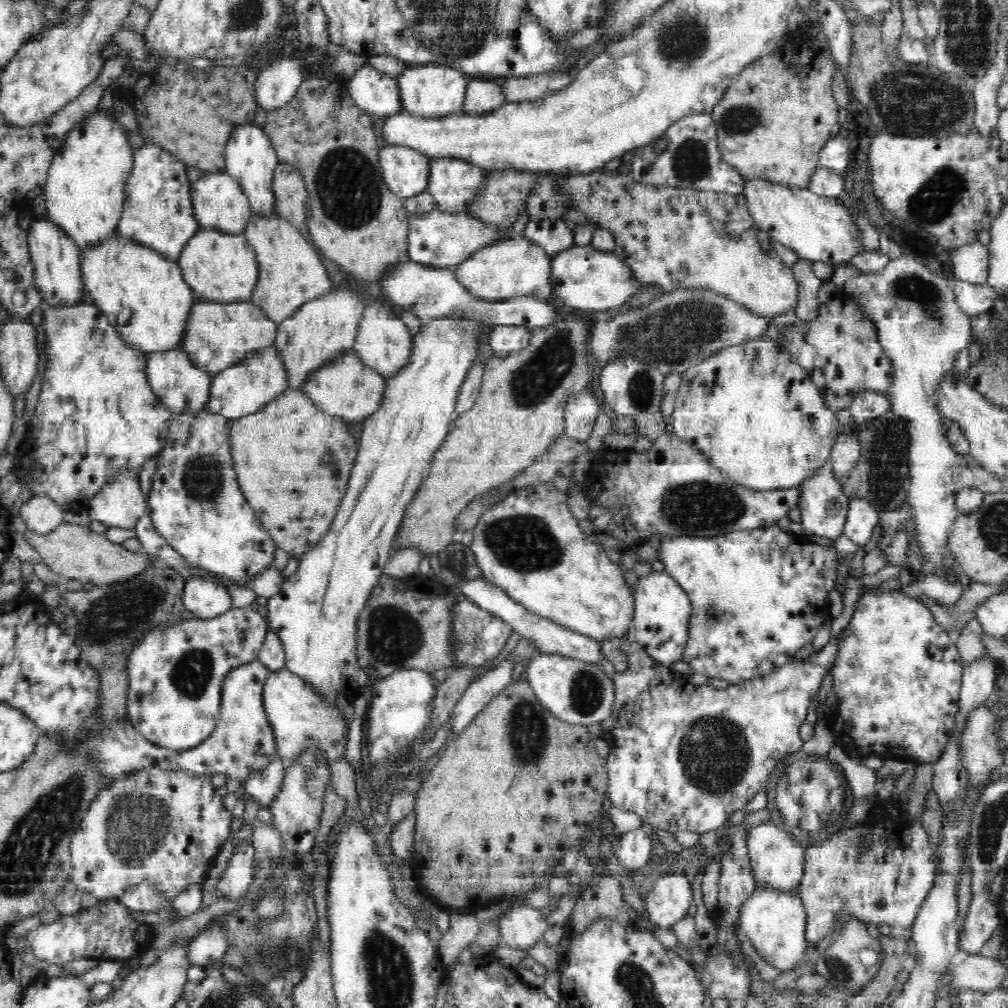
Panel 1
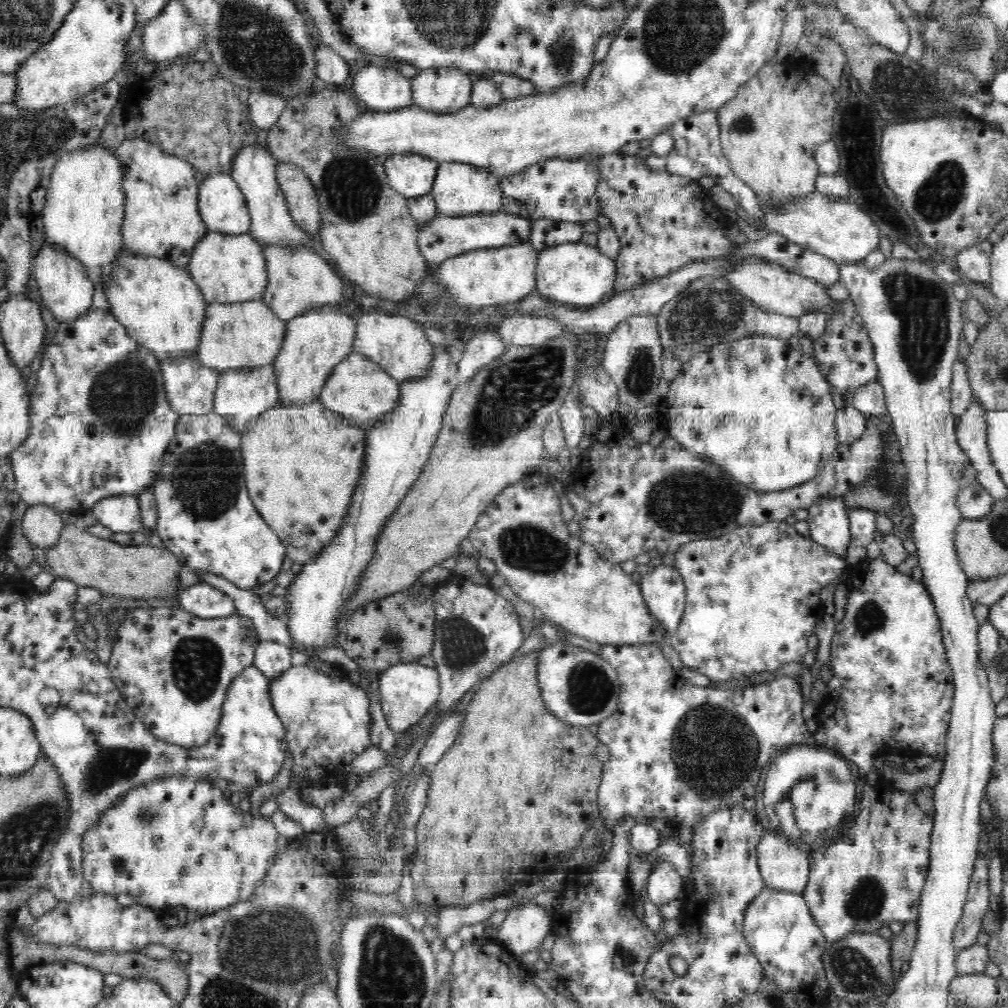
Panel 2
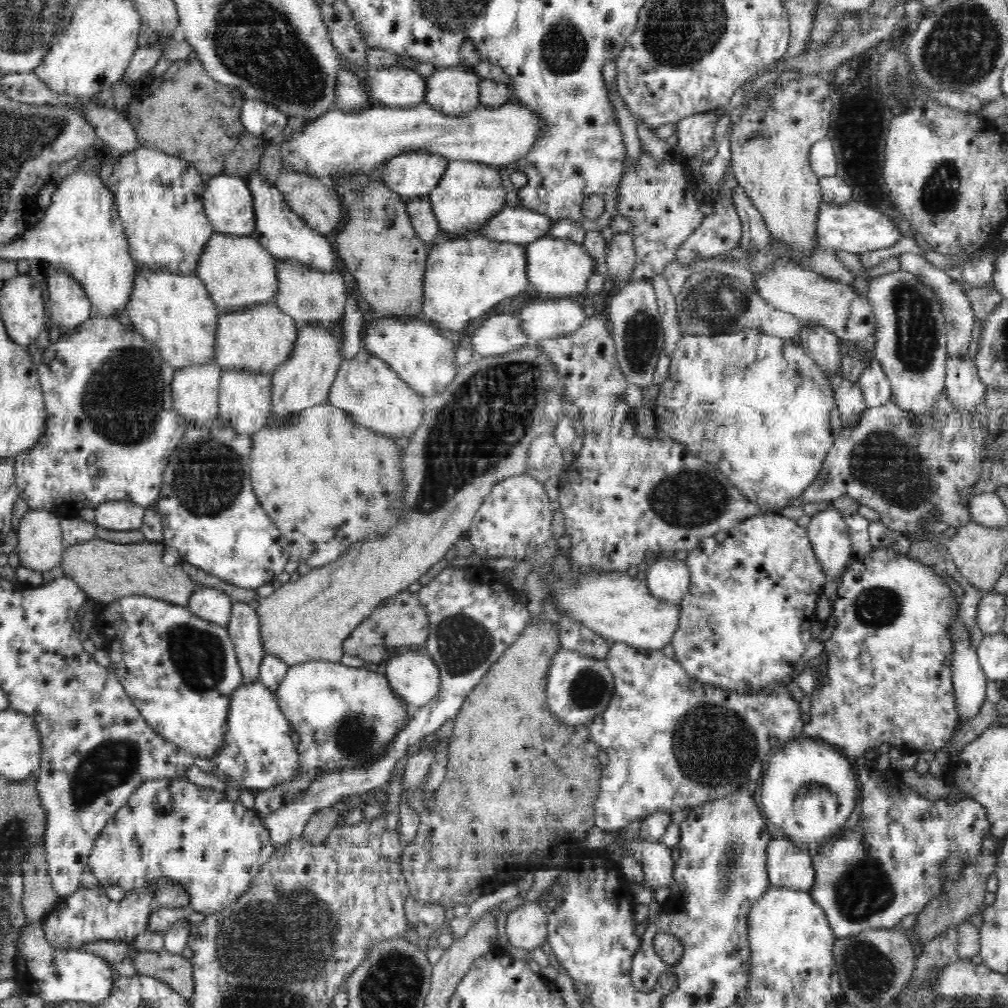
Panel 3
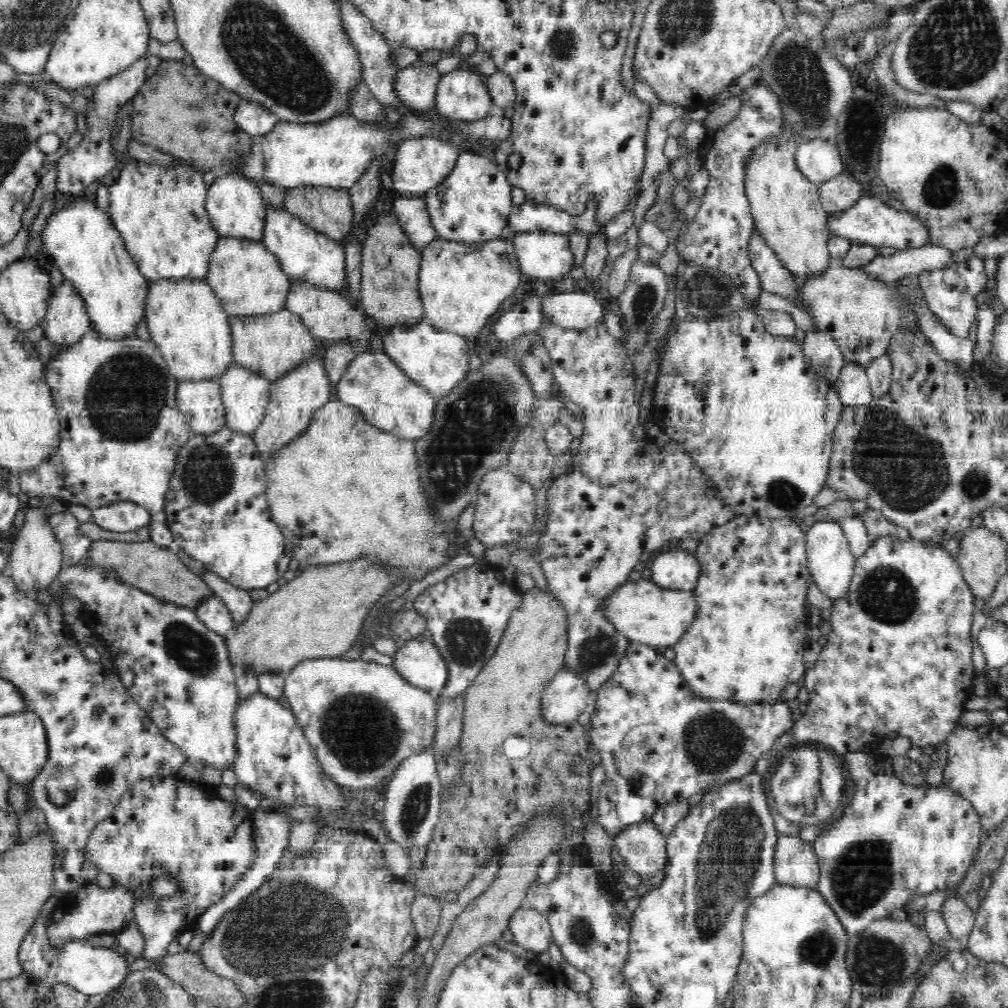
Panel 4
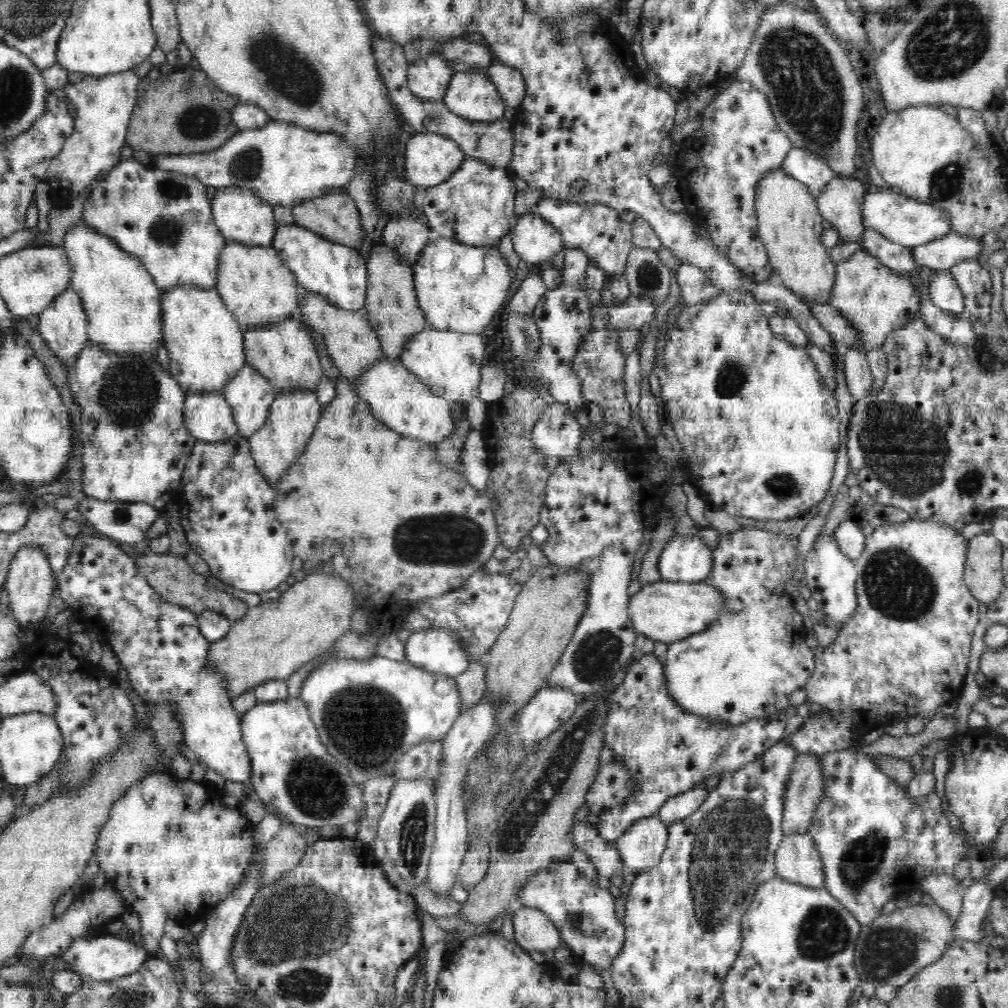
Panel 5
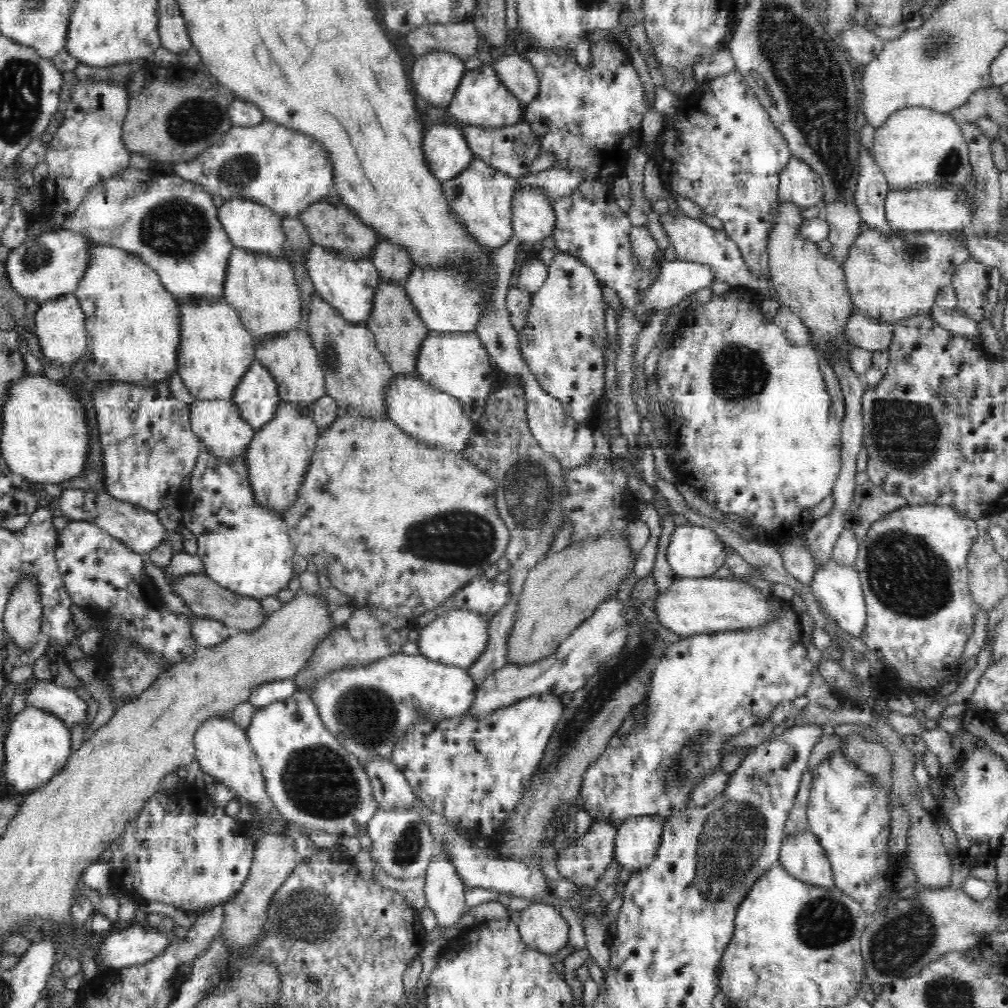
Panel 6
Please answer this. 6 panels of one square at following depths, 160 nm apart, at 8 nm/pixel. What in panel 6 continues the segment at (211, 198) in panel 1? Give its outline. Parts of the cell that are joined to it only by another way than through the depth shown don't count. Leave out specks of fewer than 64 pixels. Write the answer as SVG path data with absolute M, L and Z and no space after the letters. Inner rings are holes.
M248 199L223 200L218 203L218 219L235 247L242 247L255 254L284 258L285 233L282 229L282 217L267 207Z

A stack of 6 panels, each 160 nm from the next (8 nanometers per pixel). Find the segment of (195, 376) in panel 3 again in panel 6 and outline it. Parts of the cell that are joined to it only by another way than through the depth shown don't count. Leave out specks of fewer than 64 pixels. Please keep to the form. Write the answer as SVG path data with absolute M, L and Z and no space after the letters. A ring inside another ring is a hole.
M195 400L188 406L191 428L200 438L203 449L210 451L215 457L226 460L244 457L252 443L256 429L241 416L239 408L231 400Z

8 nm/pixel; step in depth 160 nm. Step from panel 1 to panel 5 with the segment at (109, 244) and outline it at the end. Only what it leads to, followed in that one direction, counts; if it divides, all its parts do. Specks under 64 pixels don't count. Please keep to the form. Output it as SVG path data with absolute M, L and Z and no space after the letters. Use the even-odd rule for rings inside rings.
M174 287L164 290L161 298L164 317L165 347L170 360L168 372L182 387L182 390L198 394L223 392L228 382L246 366L245 331L238 324L237 317L230 312L215 289L200 287Z

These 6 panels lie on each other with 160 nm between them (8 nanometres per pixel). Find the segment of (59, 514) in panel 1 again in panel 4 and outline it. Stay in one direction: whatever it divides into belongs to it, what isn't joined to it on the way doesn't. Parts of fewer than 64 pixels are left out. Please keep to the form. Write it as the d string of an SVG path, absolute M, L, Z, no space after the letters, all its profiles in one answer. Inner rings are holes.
M35 505L25 509L25 518L17 539L8 551L11 582L14 582L15 590L21 592L25 598L39 598L41 590L58 577L64 567L58 539L51 534L50 527L44 522L44 511Z

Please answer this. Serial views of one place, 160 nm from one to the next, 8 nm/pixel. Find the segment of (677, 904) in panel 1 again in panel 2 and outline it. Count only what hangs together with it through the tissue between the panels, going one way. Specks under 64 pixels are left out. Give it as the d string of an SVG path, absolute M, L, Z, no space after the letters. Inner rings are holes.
M658 862L651 868L646 889L648 898L657 907L662 906L678 898L678 892L682 892L682 877L670 862Z

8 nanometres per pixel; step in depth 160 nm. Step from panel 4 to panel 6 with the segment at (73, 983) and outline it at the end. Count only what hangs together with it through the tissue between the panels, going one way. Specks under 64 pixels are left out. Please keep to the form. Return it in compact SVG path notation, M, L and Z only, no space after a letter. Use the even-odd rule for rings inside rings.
M140 926L128 927L128 930L112 932L97 951L97 964L110 969L126 969L132 965L142 965L153 960L168 947L168 938L156 930L146 930Z

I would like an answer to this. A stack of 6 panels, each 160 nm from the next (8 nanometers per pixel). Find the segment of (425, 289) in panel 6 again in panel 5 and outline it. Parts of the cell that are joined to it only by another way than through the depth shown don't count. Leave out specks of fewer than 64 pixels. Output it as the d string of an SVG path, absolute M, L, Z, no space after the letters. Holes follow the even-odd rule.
M443 237L422 249L418 261L412 265L412 271L418 306L425 316L428 328L465 334L479 334L492 322L504 304L515 277L507 260L500 255L498 246L470 247Z

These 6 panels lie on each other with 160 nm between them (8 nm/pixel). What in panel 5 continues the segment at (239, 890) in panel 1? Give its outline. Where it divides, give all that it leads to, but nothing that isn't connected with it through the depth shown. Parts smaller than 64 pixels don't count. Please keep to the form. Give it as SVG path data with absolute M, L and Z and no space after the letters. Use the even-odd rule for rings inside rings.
M150 772L150 774L146 774L113 804L112 809L109 822L105 824L103 830L98 834L96 860L98 860L100 866L99 870L109 878L109 884L120 893L128 909L139 914L141 927L138 930L137 936L146 948L146 951L148 951L148 955L154 957L161 953L160 939L164 936L164 924L166 924L166 920L189 923L197 916L195 913L200 912L204 906L214 907L217 902L220 902L229 892L234 890L245 870L249 867L249 862L252 858L255 826L247 820L247 813L243 810L234 809L233 807L224 805L222 802L210 800L200 782L196 782L190 778L180 781L180 779L175 778L170 773L156 774L156 772Z

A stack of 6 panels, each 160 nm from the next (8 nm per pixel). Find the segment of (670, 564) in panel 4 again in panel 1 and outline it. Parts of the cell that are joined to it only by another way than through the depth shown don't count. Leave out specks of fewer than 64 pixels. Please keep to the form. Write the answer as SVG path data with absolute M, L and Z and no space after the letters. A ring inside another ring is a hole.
M665 570L652 571L650 576L639 578L634 592L636 612L632 640L641 644L650 658L660 661L668 668L682 661L683 649L689 638L688 628L691 615L691 600L685 589Z

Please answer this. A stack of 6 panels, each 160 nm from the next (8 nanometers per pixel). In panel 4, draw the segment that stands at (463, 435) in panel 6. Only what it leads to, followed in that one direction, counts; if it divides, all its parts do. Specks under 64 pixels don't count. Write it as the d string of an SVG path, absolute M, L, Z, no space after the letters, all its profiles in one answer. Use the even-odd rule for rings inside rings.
M362 352L348 365L335 386L337 399L361 408L364 419L392 436L406 440L429 434L436 418L437 398L414 382L386 353Z

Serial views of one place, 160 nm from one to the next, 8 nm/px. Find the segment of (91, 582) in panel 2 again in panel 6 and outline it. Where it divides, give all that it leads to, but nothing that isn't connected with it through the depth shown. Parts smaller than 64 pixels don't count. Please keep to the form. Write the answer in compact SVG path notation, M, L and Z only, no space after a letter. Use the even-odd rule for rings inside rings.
M190 573L178 579L177 582L169 583L172 586L172 592L178 594L190 609L193 619L204 617L205 619L219 620L230 627L232 631L245 632L246 634L254 632L258 628L262 628L262 624L266 624L268 614L260 605L260 600L232 592L206 574Z

